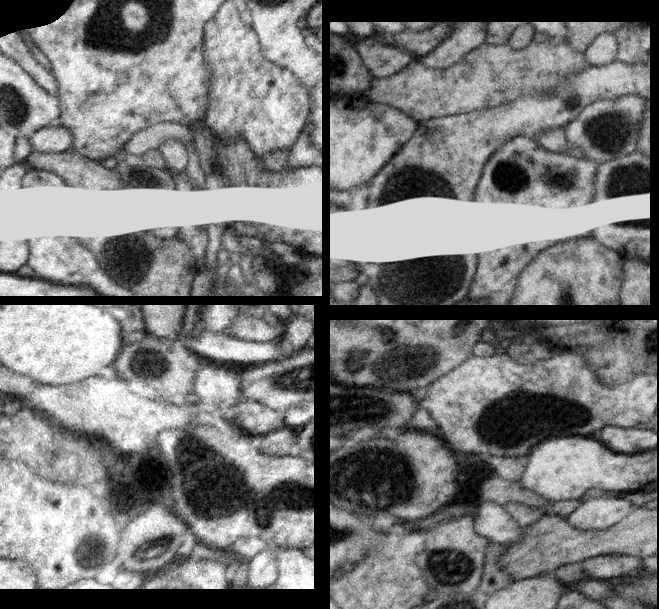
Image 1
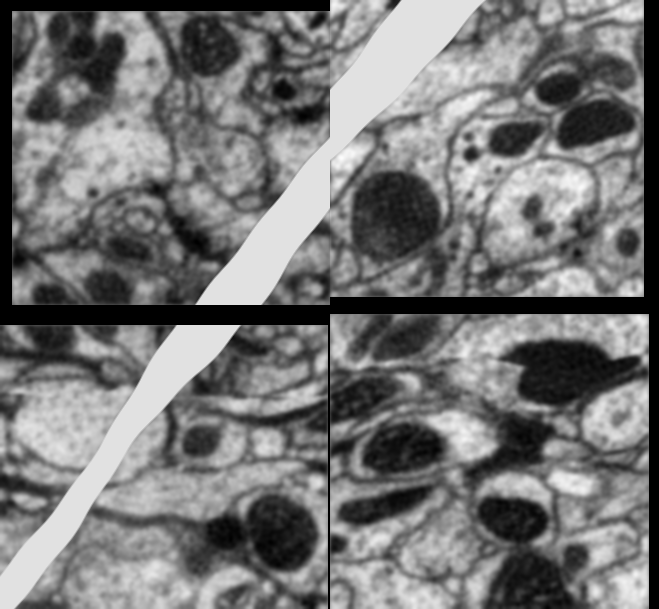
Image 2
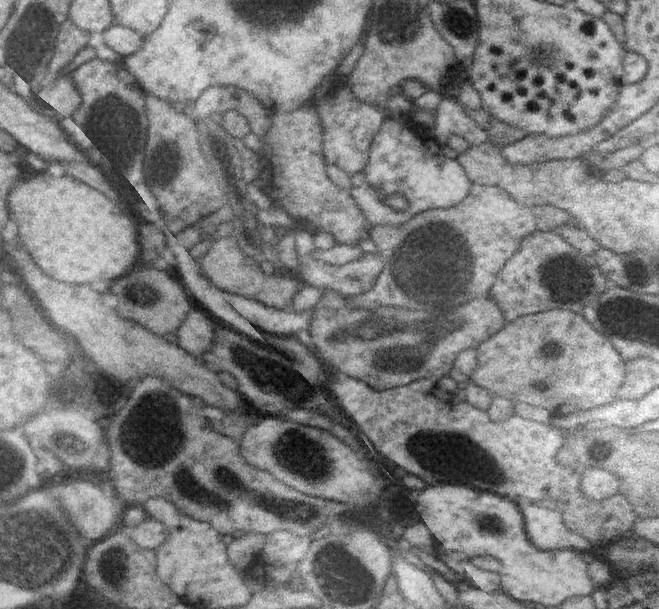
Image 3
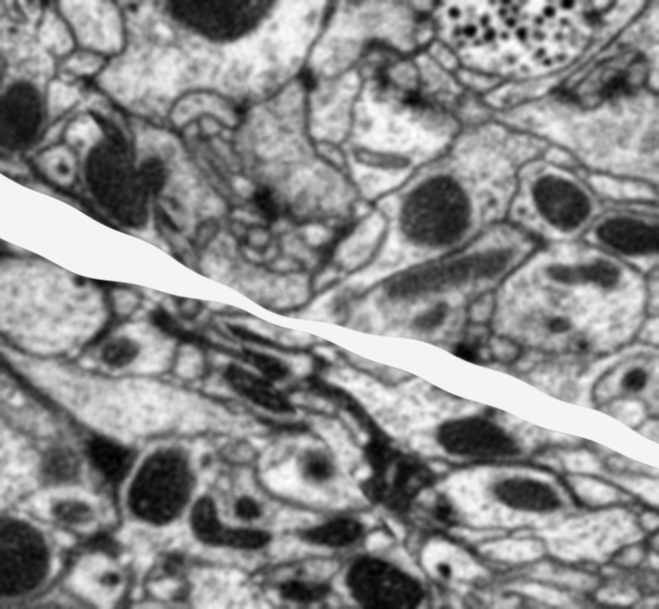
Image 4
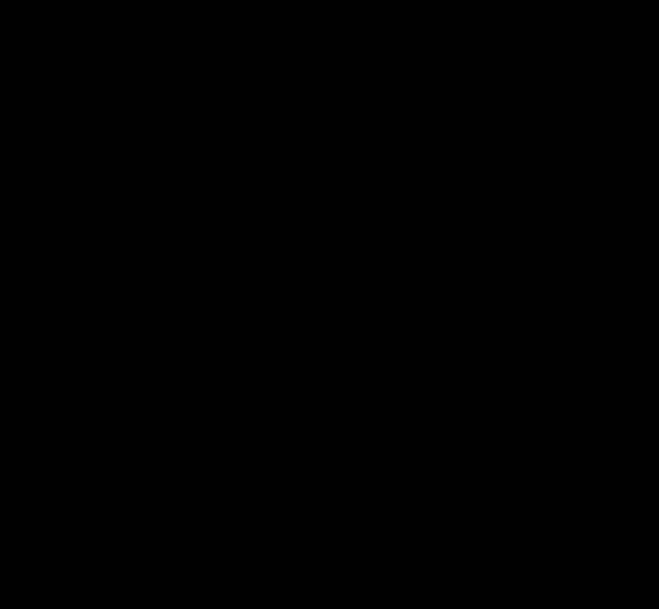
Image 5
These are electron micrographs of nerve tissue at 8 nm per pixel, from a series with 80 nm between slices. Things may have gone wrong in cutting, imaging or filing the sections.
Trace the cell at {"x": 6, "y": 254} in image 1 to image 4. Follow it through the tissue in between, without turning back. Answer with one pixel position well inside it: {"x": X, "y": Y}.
{"x": 57, "y": 165}

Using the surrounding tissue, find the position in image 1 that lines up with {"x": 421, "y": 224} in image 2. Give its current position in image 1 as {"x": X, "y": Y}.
{"x": 442, "y": 282}

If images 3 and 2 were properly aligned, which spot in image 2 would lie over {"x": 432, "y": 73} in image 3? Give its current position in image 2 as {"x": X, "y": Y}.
{"x": 261, "y": 64}

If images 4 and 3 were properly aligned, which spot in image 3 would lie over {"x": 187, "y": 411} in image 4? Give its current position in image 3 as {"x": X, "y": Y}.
{"x": 179, "y": 374}

